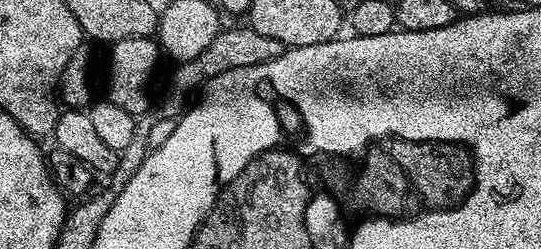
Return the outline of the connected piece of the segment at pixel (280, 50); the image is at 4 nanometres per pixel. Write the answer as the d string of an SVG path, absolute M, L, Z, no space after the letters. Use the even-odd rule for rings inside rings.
M244 26L244 28L231 28L221 30L209 44L209 48L201 56L192 61L182 62L175 69L173 76L173 90L165 97L155 112L149 112L138 117L135 122L133 137L129 140L128 147L119 152L119 160L115 170L109 175L107 186L93 198L84 199L83 203L75 206L65 218L66 222L75 222L79 218L79 226L100 226L110 208L116 203L117 196L124 191L125 186L140 168L141 164L150 153L148 144L150 129L156 124L157 118L178 119L182 117L187 108L187 96L199 89L205 82L210 83L227 71L233 71L241 67L265 64L269 60L277 60L285 53L285 47L281 40L269 40L269 36L261 36L261 32ZM91 198L91 199L90 199Z

